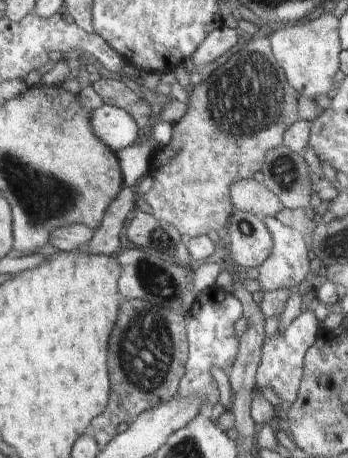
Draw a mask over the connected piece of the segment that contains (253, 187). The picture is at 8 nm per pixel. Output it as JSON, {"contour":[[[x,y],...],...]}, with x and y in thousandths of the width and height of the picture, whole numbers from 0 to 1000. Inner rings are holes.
{"contour":[[[730,389],[684,391],[678,400],[667,400],[661,426],[681,459],[724,463],[747,476],[784,474],[813,456],[796,426]]]}

